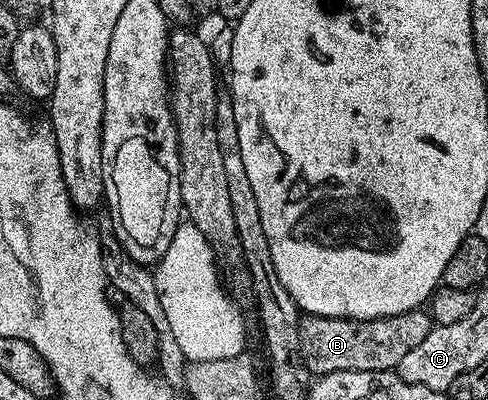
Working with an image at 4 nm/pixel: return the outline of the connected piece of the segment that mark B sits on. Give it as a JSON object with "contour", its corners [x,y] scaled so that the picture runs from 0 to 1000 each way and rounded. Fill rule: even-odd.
{"contour":[[[865,773],[764,803],[699,800],[695,795],[619,788],[613,798],[613,900],[641,940],[686,928],[781,928],[811,923],[824,893],[855,870],[883,828],[881,783]]]}

